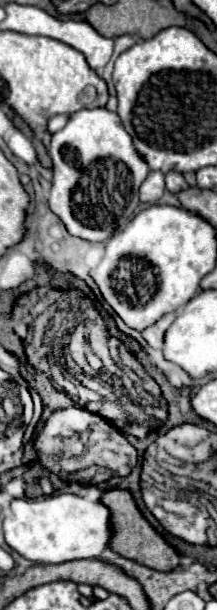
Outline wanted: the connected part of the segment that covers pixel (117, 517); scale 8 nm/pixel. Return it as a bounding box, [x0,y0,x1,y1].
[102,489,180,571]

